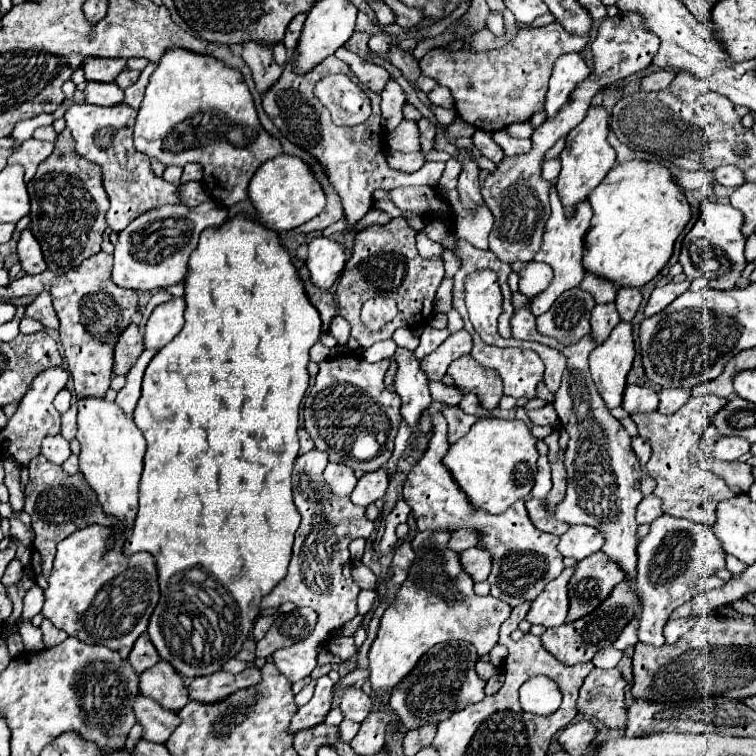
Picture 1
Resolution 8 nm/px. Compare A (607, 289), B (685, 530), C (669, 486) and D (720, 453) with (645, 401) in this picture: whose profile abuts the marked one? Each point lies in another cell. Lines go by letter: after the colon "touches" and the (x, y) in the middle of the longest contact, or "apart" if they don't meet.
A: apart
B: apart
C: touches (643, 412)
D: apart

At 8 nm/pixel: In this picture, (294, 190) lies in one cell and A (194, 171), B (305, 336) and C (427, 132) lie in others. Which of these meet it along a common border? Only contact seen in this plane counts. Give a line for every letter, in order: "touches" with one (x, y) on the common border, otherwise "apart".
A: apart
B: touches (268, 227)
C: apart

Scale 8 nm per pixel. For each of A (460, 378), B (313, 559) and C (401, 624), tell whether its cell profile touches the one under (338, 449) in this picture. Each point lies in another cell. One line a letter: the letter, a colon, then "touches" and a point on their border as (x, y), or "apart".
A: apart
B: touches (323, 451)
C: apart

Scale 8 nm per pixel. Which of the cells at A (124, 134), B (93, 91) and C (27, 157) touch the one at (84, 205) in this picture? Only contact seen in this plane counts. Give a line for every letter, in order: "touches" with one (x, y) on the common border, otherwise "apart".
A: touches (101, 172)
B: apart
C: touches (41, 163)

